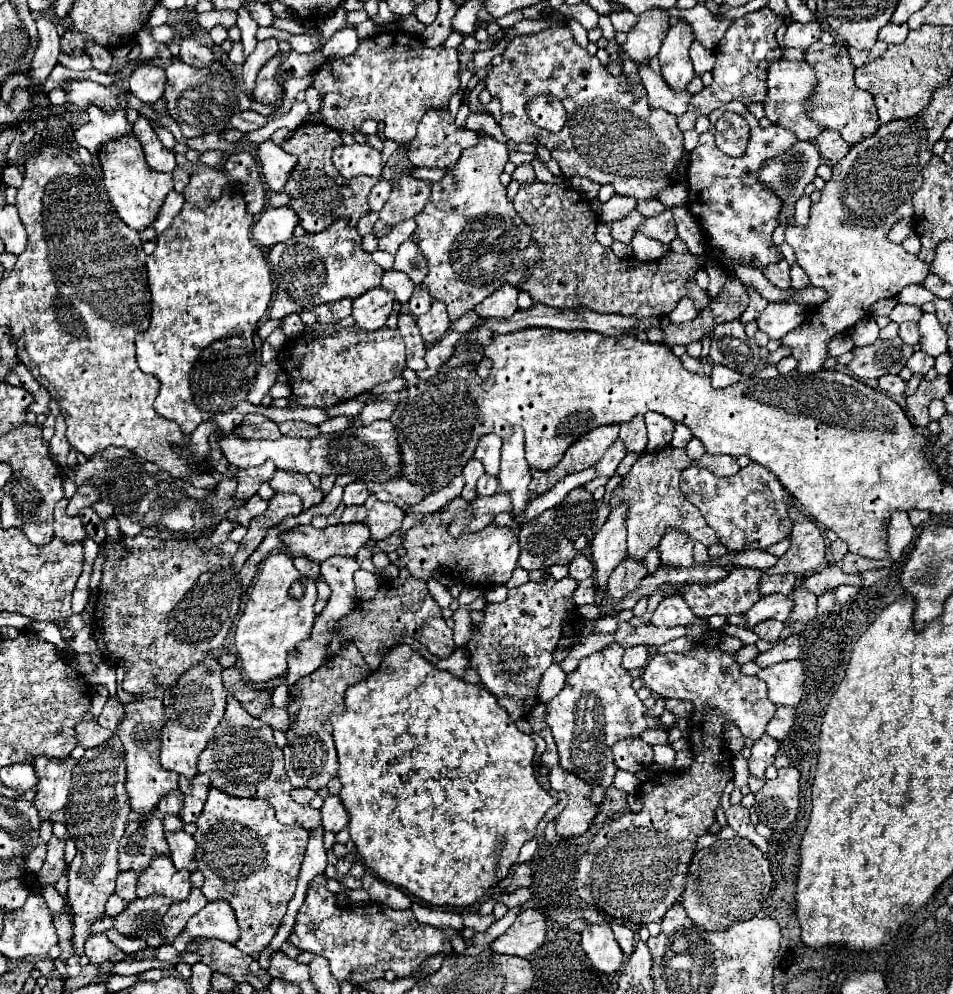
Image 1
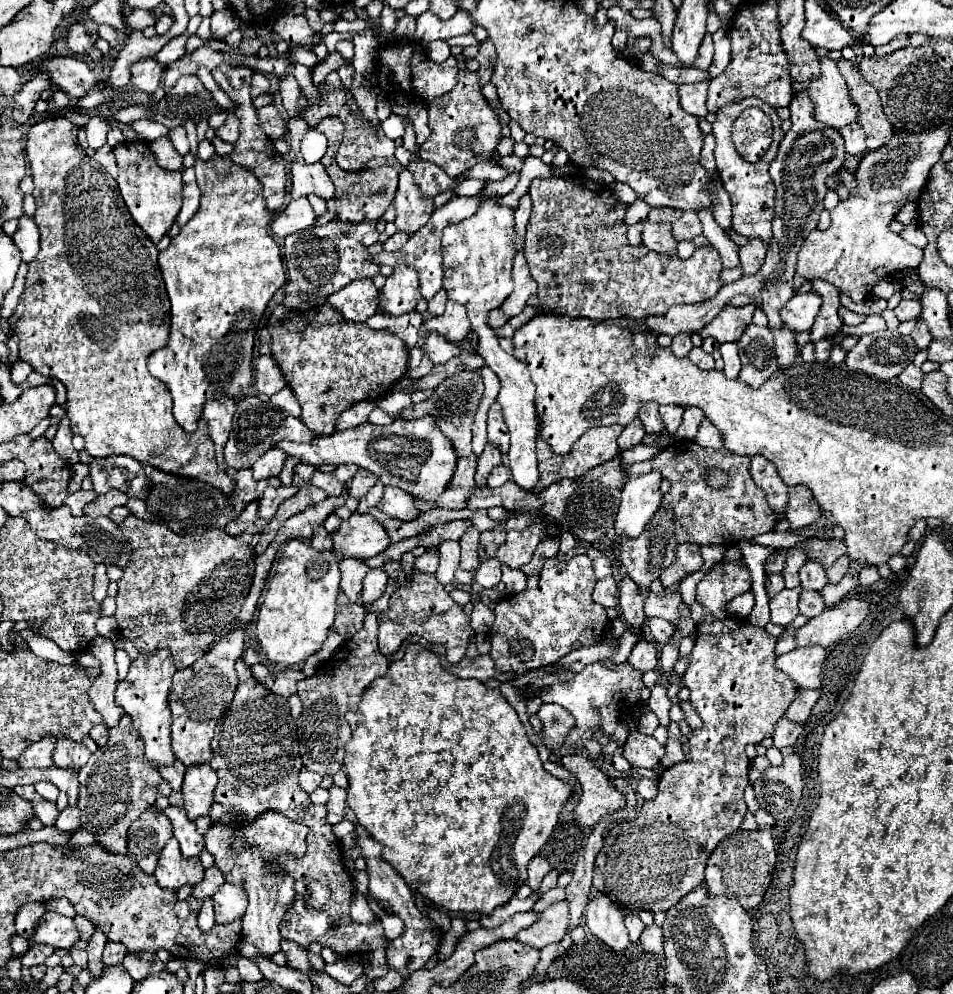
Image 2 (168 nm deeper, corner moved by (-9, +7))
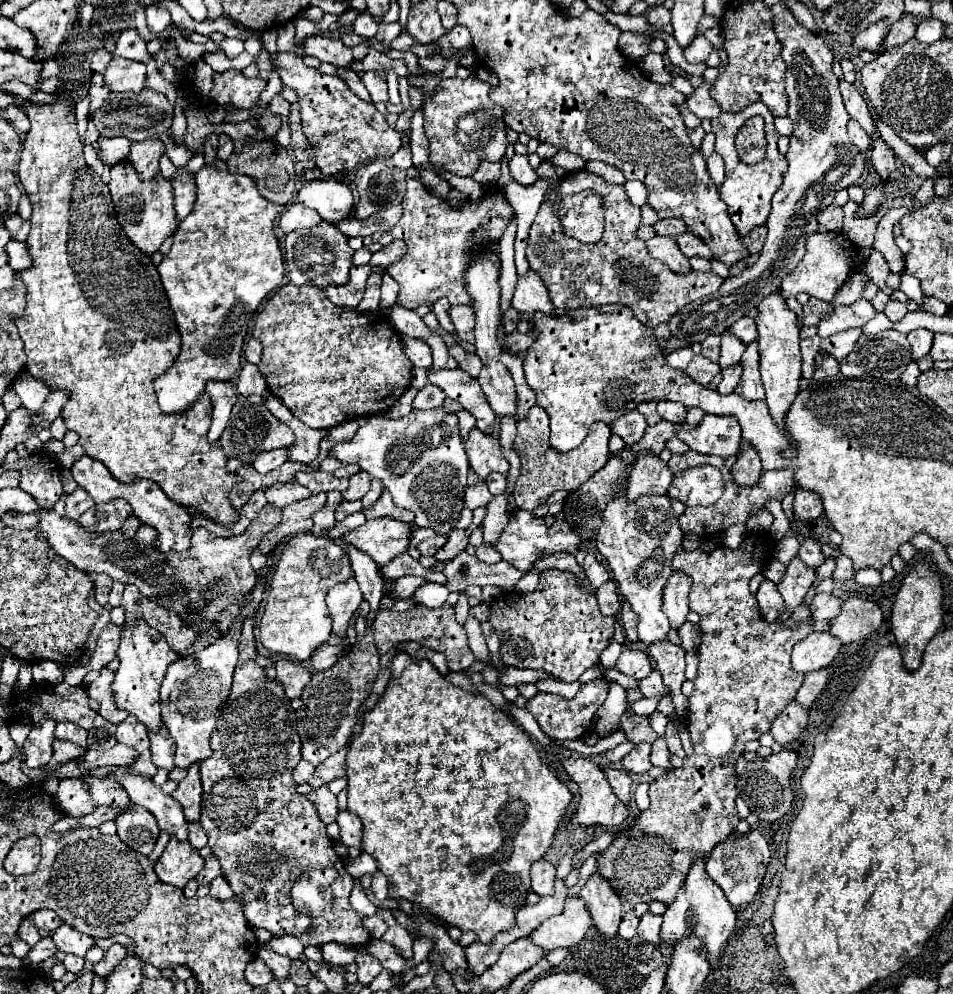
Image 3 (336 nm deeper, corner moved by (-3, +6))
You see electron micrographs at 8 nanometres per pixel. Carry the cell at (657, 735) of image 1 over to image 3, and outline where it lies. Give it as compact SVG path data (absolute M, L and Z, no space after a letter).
M657 670L651 672L651 676L643 678L641 684L639 684L639 690L643 692L645 698L653 698L653 696L659 696L665 692L665 684L661 680L661 674Z

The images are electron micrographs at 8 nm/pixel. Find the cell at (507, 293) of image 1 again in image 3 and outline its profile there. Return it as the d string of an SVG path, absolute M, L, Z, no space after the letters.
M529 270L529 274L519 276L511 306L521 314L533 314L533 312L545 312L553 314L553 304L549 300L549 292L543 284L543 280Z

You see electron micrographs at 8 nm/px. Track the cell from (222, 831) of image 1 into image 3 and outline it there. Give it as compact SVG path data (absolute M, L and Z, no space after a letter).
M259 944L259 948L257 948L257 956L265 960L265 964L271 968L275 978L287 978L289 966L291 966L291 960L287 956L279 956L279 954L271 952L271 948L265 948L263 944Z

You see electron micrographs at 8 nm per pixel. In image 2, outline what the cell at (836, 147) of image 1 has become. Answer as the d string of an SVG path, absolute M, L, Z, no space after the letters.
M849 123L847 127L841 129L841 135L845 139L845 149L849 155L865 155L867 147L865 147L865 131L861 129L859 123Z

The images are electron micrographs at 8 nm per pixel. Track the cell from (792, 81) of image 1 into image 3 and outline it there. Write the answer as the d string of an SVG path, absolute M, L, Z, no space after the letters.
M839 78L839 86L841 86L841 96L843 96L843 102L845 102L845 108L847 108L849 116L853 120L857 120L861 124L861 128L867 130L869 136L873 136L877 132L877 128L875 128L875 122L873 122L871 112L867 108L867 102L859 94L859 90L853 84L845 82L843 78Z

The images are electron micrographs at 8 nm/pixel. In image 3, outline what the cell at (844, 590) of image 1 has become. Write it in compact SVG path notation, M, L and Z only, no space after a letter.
M863 568L855 572L855 582L863 586L879 586L881 584L881 574L875 568Z

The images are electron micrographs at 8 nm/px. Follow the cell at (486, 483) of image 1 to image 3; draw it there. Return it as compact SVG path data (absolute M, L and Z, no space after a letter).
M493 472L491 476L487 476L485 482L487 482L487 486L489 486L489 490L491 490L493 494L503 492L503 488L505 488L505 476L503 476L503 474L497 474L497 472Z

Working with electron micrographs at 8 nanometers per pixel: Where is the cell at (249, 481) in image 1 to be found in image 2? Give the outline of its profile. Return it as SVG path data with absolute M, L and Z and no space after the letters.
M279 447L269 449L265 455L261 455L255 463L253 463L253 475L257 481L267 479L267 477L275 477L281 473L283 463L285 463L285 453Z

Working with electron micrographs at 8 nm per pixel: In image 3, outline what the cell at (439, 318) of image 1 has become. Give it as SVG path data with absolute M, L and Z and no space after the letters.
M451 306L451 322L455 326L455 334L473 344L473 324L475 324L475 316L473 316L473 308L471 306Z

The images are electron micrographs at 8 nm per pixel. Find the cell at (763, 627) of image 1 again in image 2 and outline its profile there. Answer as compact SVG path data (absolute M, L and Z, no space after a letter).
M801 587L795 589L783 589L777 593L771 601L771 623L775 625L789 625L797 615L799 615L799 597L801 597Z

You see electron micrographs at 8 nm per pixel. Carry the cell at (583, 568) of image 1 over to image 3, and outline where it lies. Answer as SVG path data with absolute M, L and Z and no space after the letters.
M587 554L587 556L585 556L583 570L585 570L585 576L589 578L589 582L591 582L593 588L599 588L601 584L605 584L605 582L609 580L609 572L607 572L605 564L599 562L593 554Z

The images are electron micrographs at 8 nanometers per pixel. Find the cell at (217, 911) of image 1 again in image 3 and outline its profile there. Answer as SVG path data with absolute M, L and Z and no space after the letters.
M219 876L219 878L215 878L211 882L211 892L209 894L213 898L217 898L217 900L229 900L233 896L233 892L231 892L231 888L229 888L229 884L227 884L227 880L223 876Z

